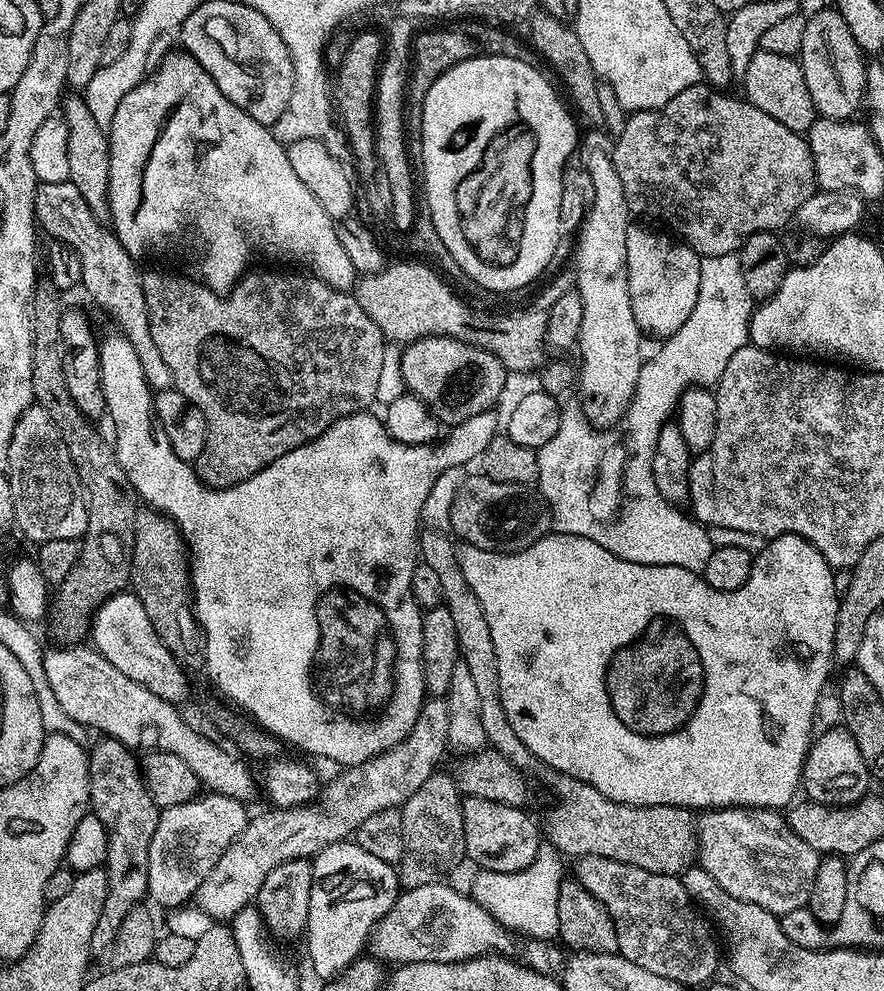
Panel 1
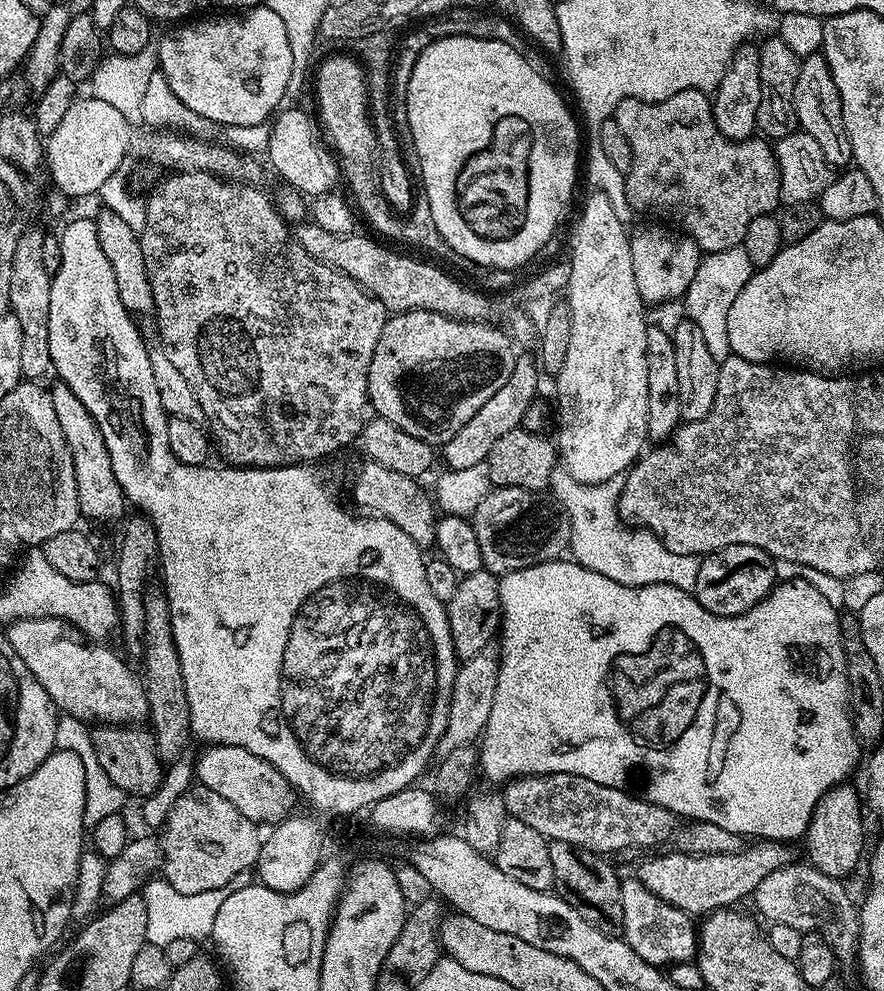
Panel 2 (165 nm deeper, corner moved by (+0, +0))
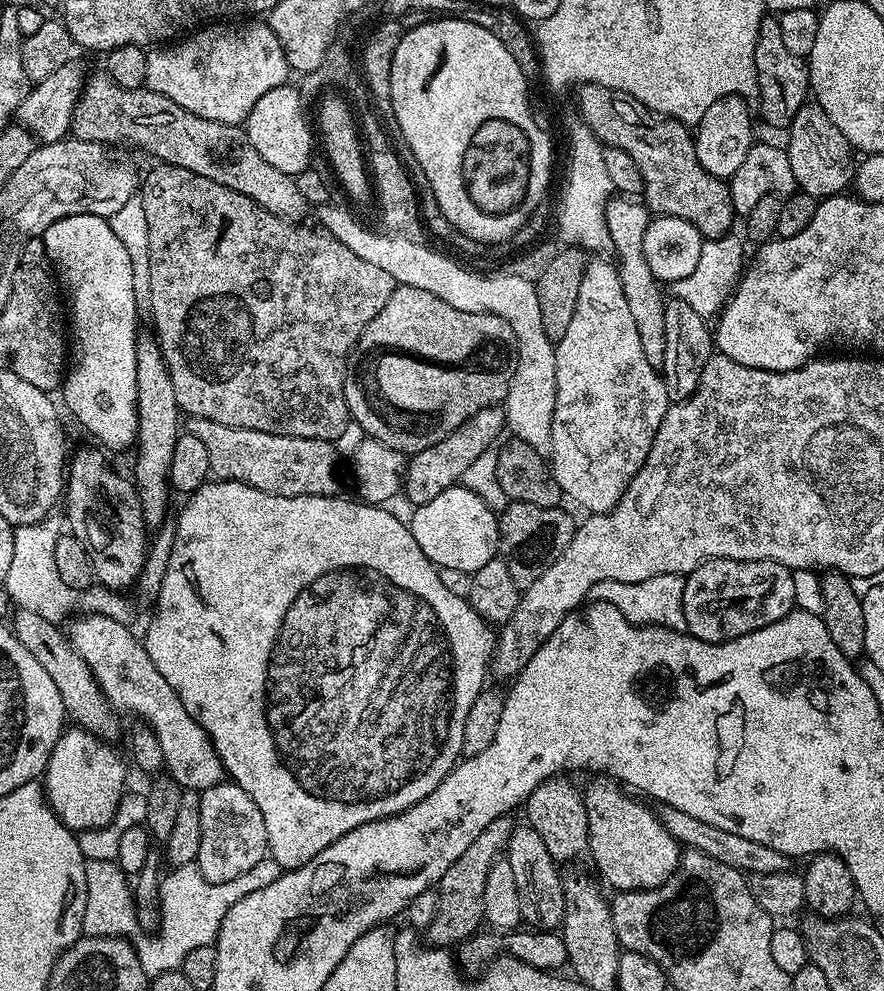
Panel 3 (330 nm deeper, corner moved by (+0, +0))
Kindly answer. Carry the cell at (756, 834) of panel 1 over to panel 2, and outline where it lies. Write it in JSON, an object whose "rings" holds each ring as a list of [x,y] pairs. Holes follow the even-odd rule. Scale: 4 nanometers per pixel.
{"rings":[[[789,862],[785,868],[766,874],[754,893],[756,908],[773,924],[794,926],[801,934],[819,933],[834,950],[841,965],[857,959],[860,946],[860,910],[857,901],[848,897],[841,881],[822,874],[807,862]]]}

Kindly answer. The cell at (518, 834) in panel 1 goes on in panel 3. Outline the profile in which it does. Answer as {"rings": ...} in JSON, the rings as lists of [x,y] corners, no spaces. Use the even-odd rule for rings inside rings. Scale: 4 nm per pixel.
{"rings":[[[513,827],[506,845],[506,858],[510,862],[510,870],[514,870],[514,882],[518,882],[518,906],[521,921],[536,930],[559,929],[564,922],[564,881],[561,869],[556,869],[559,868],[558,861],[552,857],[550,850],[546,850],[542,838],[538,838],[538,834],[533,828]]]}

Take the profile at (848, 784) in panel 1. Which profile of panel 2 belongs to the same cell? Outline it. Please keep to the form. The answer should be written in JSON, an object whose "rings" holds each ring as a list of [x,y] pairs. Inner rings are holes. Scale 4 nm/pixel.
{"rings":[[[848,782],[836,785],[836,787],[829,790],[829,792],[817,802],[814,814],[808,823],[806,833],[806,841],[808,840],[807,863],[811,864],[813,868],[817,868],[822,874],[826,874],[830,878],[838,881],[843,881],[845,879],[844,876],[850,875],[859,864],[861,867],[862,861],[866,856],[866,848],[864,852],[864,816],[860,813],[862,796],[861,793],[859,796],[850,785],[851,783]]]}

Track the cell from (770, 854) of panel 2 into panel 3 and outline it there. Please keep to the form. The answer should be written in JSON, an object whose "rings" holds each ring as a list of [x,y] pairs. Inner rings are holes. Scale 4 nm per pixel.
{"rings":[[[603,774],[589,780],[592,781],[588,785],[583,785],[582,795],[588,815],[588,852],[596,863],[597,870],[600,871],[599,879],[605,885],[608,883],[616,892],[637,892],[662,886],[680,865],[681,845],[677,844],[675,838],[661,826],[659,815],[653,809],[651,812],[643,799],[637,798],[617,781]]]}

